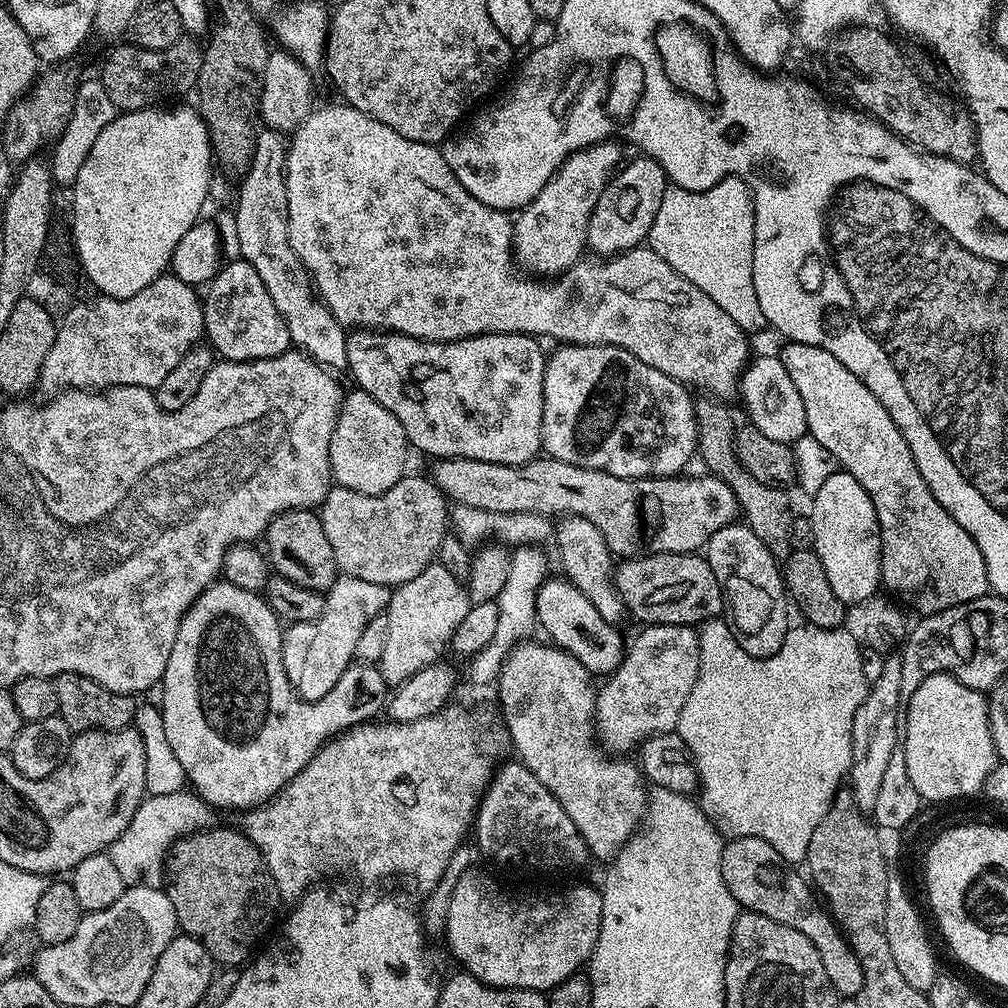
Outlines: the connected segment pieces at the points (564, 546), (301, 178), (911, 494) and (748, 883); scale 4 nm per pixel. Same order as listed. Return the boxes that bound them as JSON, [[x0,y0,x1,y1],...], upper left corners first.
[[555,516,626,625],[284,102,750,402],[778,342,989,614],[721,836,864,998]]

